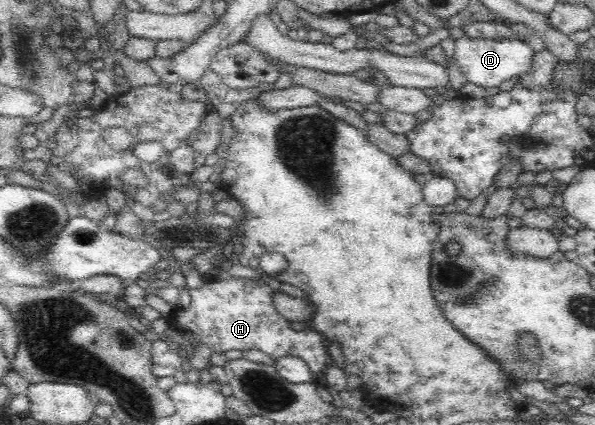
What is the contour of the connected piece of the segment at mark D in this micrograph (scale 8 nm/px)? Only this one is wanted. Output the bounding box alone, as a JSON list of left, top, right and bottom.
[454,36,533,88]

